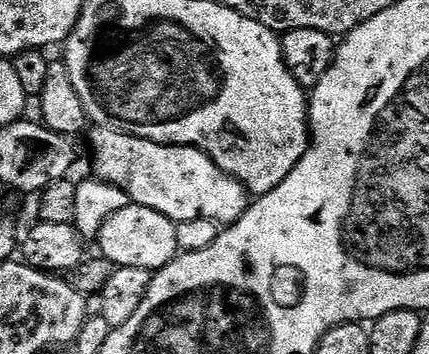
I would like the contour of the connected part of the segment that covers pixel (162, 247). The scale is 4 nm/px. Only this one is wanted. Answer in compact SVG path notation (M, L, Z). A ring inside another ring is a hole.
M130 202L118 210L118 214L111 216L103 227L98 237L100 252L116 268L142 266L142 270L155 274L181 255L176 225L177 221L166 218L166 214L158 214L158 210Z

